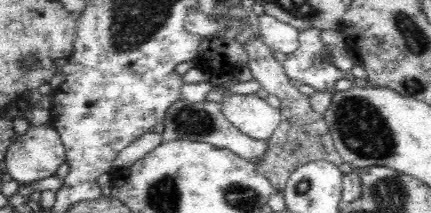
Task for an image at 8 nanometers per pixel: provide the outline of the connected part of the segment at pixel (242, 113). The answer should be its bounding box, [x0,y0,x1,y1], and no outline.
[221,93,281,141]

